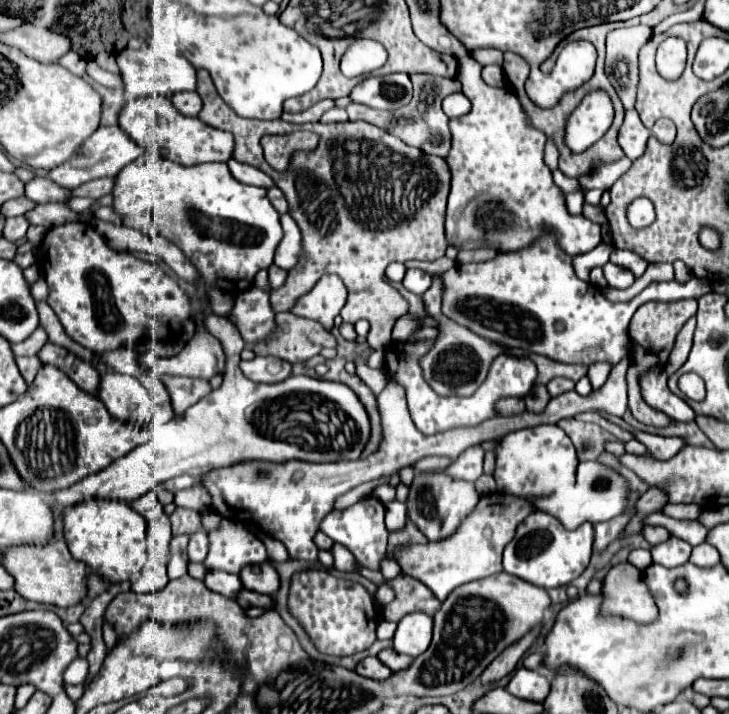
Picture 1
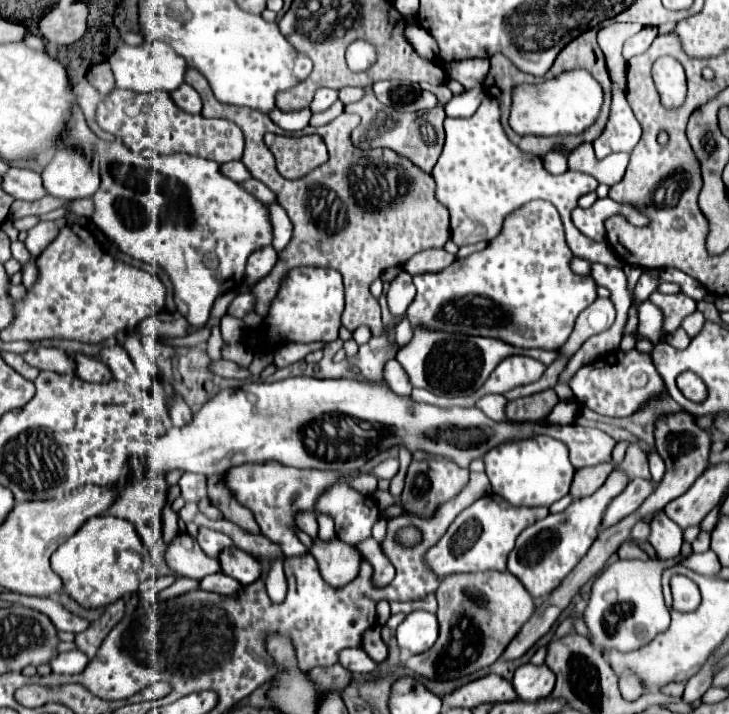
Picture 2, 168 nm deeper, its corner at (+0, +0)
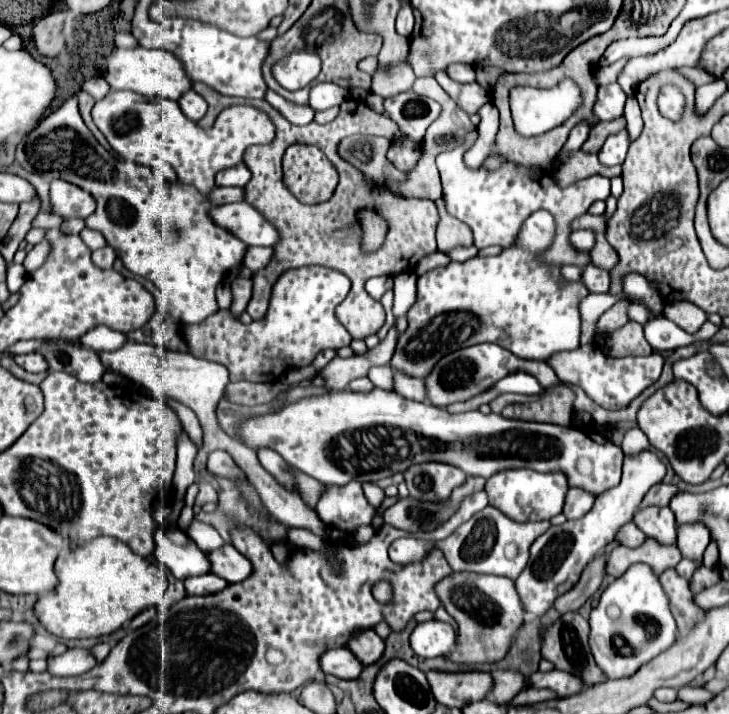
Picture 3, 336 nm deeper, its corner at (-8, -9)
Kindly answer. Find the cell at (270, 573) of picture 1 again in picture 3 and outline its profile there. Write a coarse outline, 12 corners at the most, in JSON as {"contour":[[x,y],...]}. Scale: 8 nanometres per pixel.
{"contour":[[231,544],[209,552],[213,574],[243,582],[253,564]]}

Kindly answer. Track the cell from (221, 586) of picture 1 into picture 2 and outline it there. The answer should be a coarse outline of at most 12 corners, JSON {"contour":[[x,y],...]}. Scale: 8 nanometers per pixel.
{"contour":[[179,533],[165,547],[165,563],[197,581],[221,571],[199,543]]}

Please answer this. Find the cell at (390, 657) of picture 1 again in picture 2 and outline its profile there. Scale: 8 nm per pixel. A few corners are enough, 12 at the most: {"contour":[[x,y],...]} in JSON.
{"contour":[[381,627],[363,633],[361,649],[375,663],[387,659]]}

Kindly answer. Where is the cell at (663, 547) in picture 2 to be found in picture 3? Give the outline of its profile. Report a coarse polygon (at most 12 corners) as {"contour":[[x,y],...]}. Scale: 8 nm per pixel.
{"contour":[[669,506],[645,508],[633,522],[663,546],[677,542]]}

